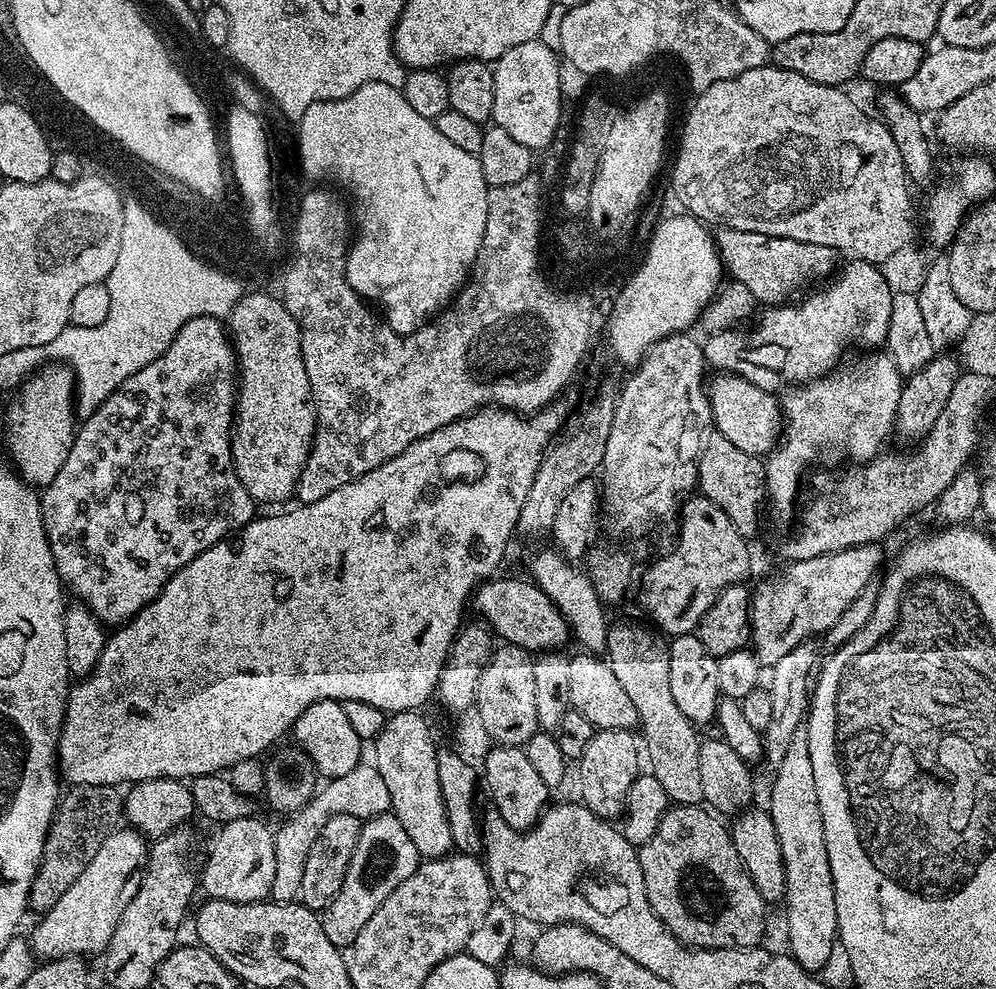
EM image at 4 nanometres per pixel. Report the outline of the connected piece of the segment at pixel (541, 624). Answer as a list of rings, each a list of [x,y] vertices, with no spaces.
[[[492,578],[480,585],[474,593],[474,608],[481,621],[497,637],[501,636],[504,644],[523,648],[529,654],[539,654],[563,649],[570,640],[567,621],[542,589],[531,579],[500,580]]]

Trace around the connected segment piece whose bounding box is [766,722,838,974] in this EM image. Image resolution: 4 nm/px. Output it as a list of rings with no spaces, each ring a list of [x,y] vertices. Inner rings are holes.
[[[800,723],[790,738],[790,746],[782,762],[774,766],[776,777],[772,780],[772,793],[768,796],[766,810],[772,815],[778,844],[782,846],[782,862],[786,870],[786,890],[782,901],[784,920],[788,923],[787,951],[808,972],[819,973],[826,964],[830,950],[838,943],[838,910],[834,906],[834,878],[830,858],[826,854],[826,834],[822,826],[822,810],[818,806],[818,786],[814,786],[814,766],[810,762],[810,738],[807,723]]]

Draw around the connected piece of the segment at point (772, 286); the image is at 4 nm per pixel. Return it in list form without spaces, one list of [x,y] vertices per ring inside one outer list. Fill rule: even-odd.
[[[721,227],[719,231],[720,233],[715,233],[714,239],[725,273],[735,283],[743,286],[751,299],[753,296],[754,299],[761,300],[761,305],[764,306],[791,301],[799,288],[807,289],[817,282],[827,281],[838,268],[838,253],[830,246],[814,246],[814,242],[798,242],[794,238],[754,234],[750,230]]]

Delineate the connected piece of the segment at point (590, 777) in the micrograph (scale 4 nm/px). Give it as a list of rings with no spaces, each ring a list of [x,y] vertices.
[[[601,728],[593,731],[590,738],[590,746],[586,746],[586,754],[582,754],[582,758],[578,762],[580,768],[580,796],[585,808],[589,808],[593,814],[600,817],[601,820],[609,822],[623,817],[626,811],[628,795],[630,794],[630,786],[636,780],[636,777],[642,772],[642,752],[638,747],[638,740],[632,737],[633,733],[629,729],[610,730],[609,728]]]

